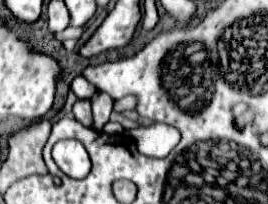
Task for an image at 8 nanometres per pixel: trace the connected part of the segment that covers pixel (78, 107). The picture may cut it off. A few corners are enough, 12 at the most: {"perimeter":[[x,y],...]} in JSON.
{"perimeter":[[77,100],[73,114],[86,127],[92,127],[89,100]]}

